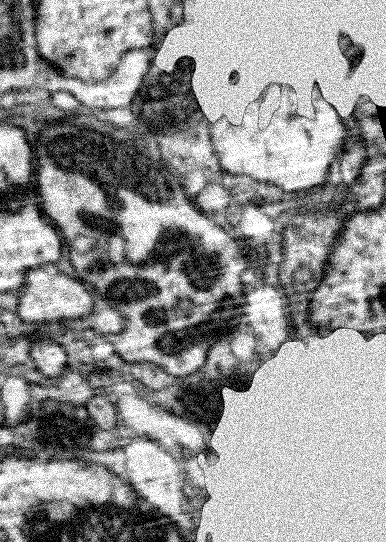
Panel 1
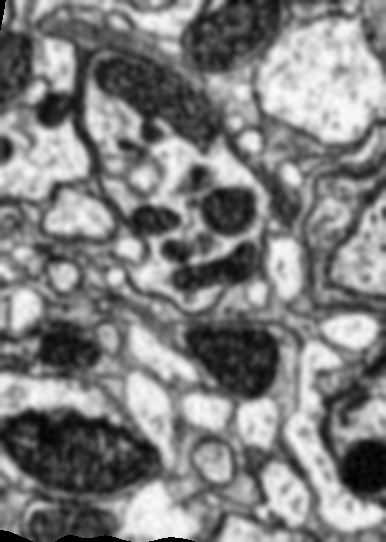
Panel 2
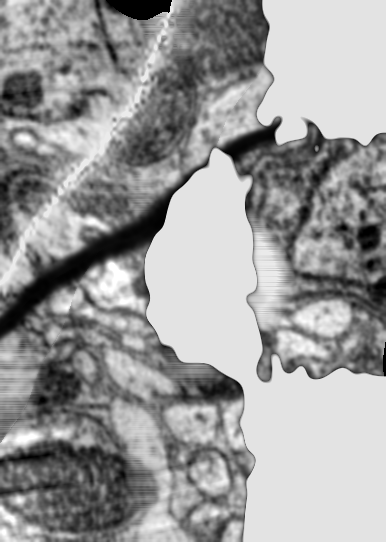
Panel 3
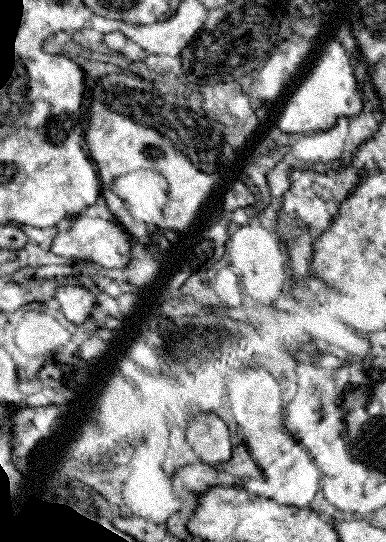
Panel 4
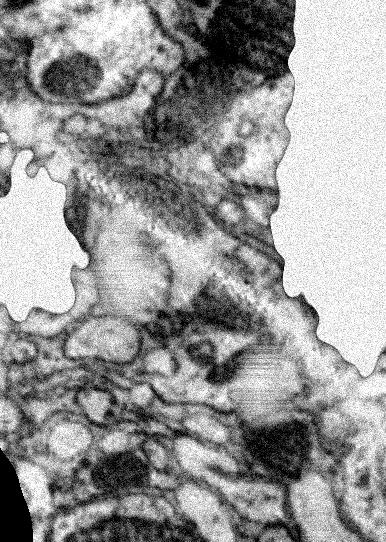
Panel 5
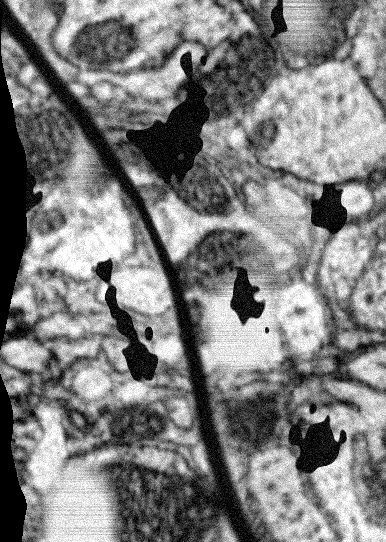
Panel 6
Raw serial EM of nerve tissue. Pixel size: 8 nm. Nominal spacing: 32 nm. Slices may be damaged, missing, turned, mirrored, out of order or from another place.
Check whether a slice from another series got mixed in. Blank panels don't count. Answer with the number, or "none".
none

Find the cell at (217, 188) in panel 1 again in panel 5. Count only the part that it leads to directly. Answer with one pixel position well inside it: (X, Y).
(231, 214)

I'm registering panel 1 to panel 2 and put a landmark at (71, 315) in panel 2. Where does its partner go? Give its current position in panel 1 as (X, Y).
(64, 398)

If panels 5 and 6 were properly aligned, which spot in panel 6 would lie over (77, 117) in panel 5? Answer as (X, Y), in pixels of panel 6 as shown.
(103, 83)

